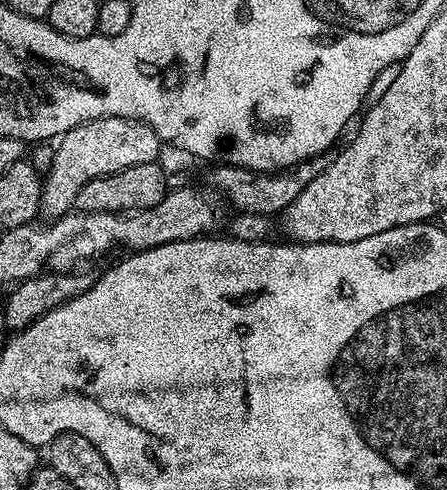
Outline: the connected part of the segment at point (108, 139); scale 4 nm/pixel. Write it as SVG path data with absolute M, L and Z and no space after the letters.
M94 118L68 131L57 146L58 150L53 151L52 168L45 171L42 183L41 213L47 214L45 217L50 220L71 213L80 188L93 178L103 178L136 164L158 162L158 153L164 150L164 144L148 124L131 118Z

